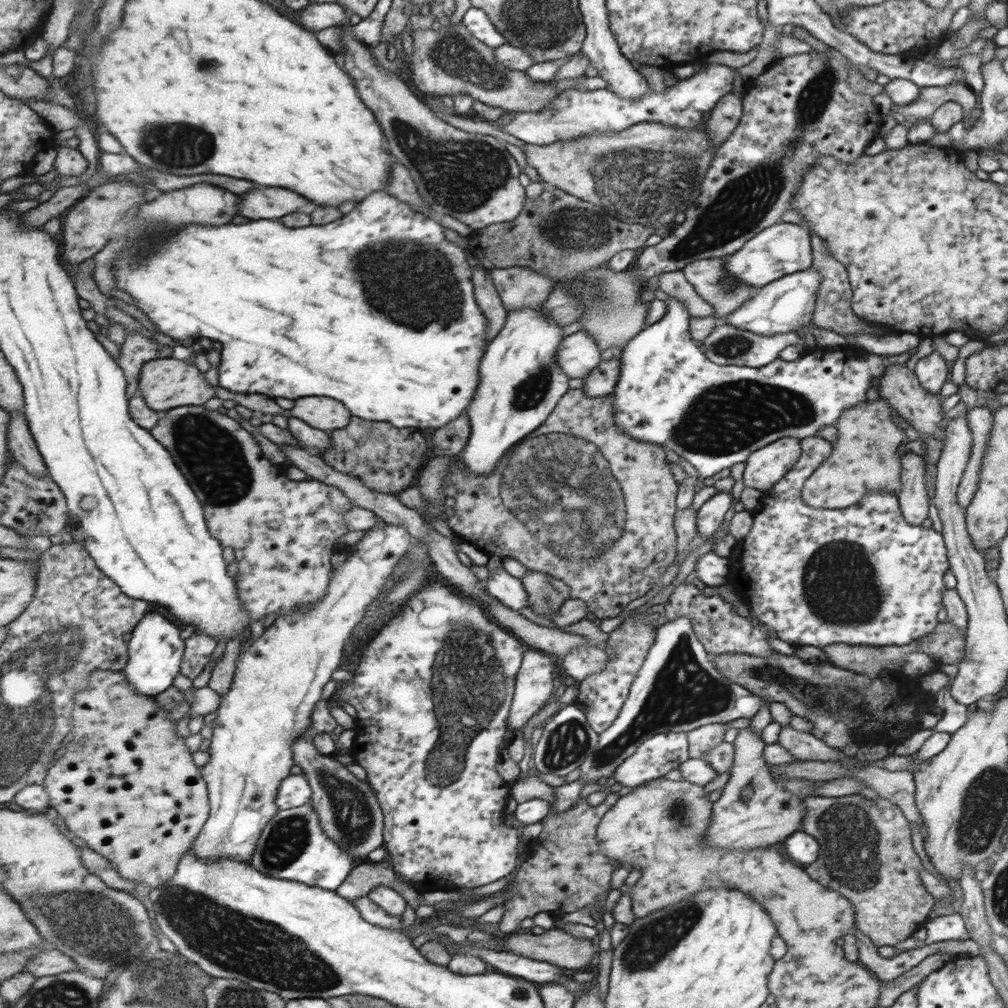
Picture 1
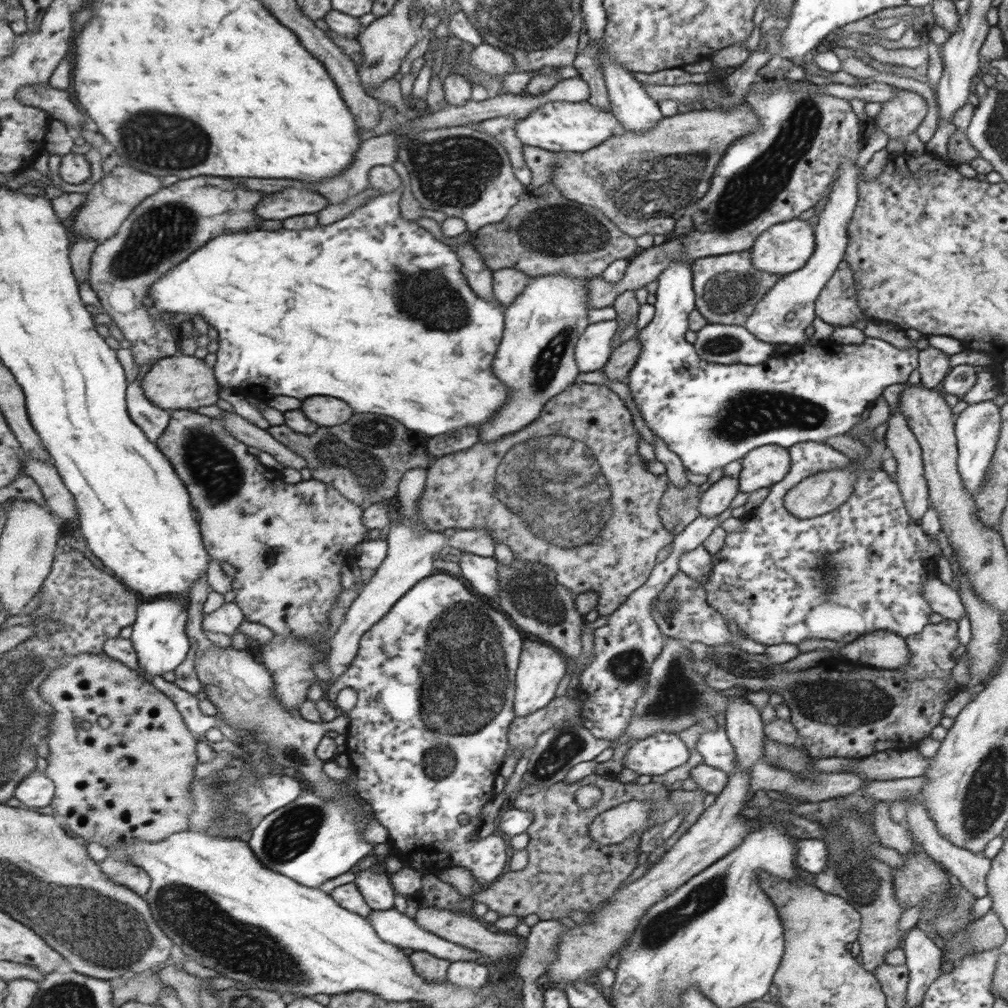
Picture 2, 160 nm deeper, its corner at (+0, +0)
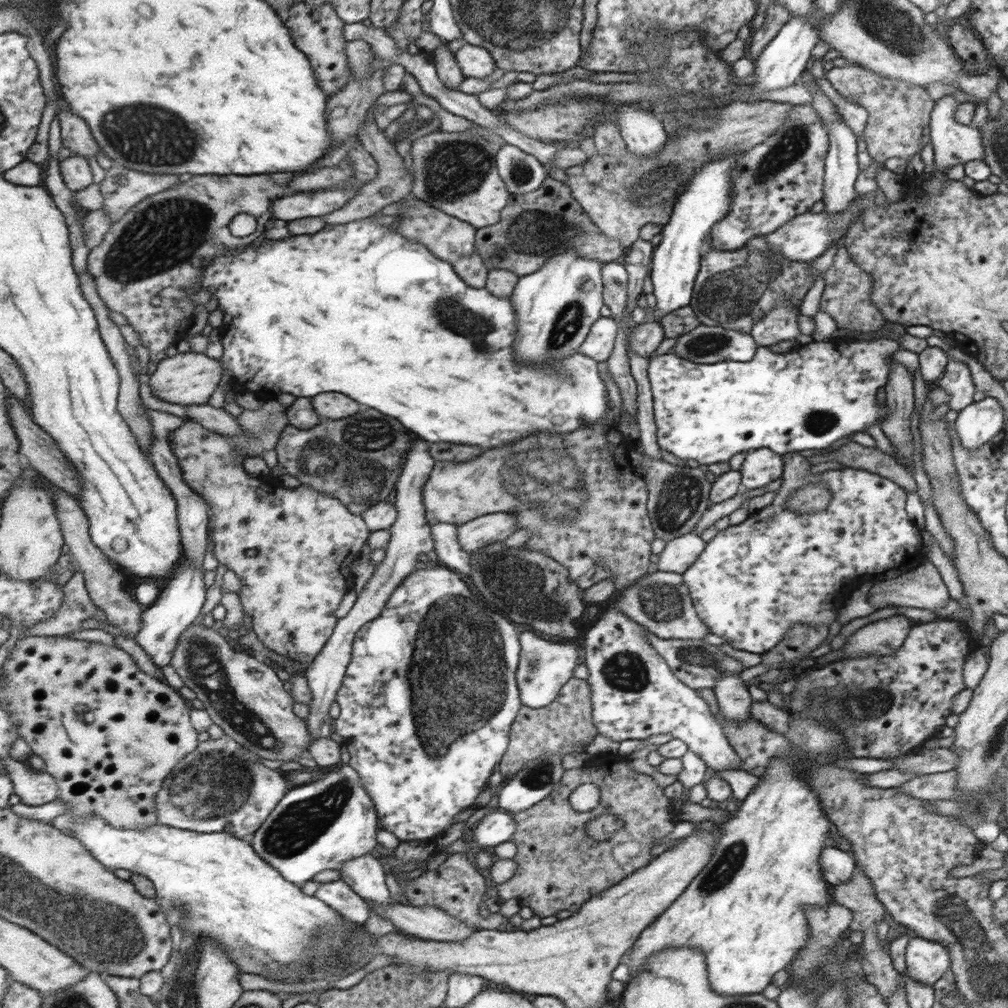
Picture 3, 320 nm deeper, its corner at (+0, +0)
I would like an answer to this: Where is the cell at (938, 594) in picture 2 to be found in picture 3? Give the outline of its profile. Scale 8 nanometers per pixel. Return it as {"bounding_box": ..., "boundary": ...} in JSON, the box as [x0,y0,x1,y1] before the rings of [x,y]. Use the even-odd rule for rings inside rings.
{"bounding_box":[866,560,951,611],"boundary":[[[928,560],[920,562],[915,569],[903,574],[903,576],[895,578],[895,580],[881,581],[880,584],[873,585],[868,590],[868,595],[866,596],[866,602],[876,610],[887,607],[887,605],[893,605],[893,607],[935,611],[945,607],[949,599],[951,598],[947,594],[947,589],[939,572]]]}

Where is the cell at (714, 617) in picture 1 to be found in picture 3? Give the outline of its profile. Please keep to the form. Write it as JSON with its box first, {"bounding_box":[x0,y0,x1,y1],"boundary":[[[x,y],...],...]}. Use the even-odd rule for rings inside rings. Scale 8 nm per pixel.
{"bounding_box":[611,570,709,640],"boundary":[[[653,570],[641,577],[635,584],[621,589],[611,607],[624,611],[633,623],[641,624],[653,636],[662,640],[701,640],[709,633],[707,625],[697,619],[690,599],[690,593],[680,574]]]}

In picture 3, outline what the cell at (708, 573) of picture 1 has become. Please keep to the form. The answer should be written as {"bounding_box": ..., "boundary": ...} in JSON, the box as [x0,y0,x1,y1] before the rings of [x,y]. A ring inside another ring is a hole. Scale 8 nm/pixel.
{"bounding_box":[654,531,705,574],"boundary":[[[695,531],[669,539],[663,550],[655,555],[654,570],[683,574],[696,562],[705,544]]]}

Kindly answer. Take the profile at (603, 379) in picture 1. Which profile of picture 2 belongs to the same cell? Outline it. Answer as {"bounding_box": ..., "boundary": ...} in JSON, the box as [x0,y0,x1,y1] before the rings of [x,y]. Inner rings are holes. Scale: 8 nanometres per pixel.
{"bounding_box":[601,335,640,382],"boundary":[[[634,335],[628,341],[619,344],[617,348],[611,350],[611,356],[601,371],[609,380],[624,382],[629,369],[635,364],[640,352],[639,341]]]}

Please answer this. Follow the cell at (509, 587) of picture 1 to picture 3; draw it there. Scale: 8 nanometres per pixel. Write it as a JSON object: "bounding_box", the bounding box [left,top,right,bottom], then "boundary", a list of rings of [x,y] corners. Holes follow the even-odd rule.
{"bounding_box":[429,523,469,572],"boundary":[[[435,523],[429,526],[431,539],[435,543],[435,554],[439,561],[449,569],[458,572],[469,572],[468,553],[461,547],[456,537],[456,526],[453,523]]]}

